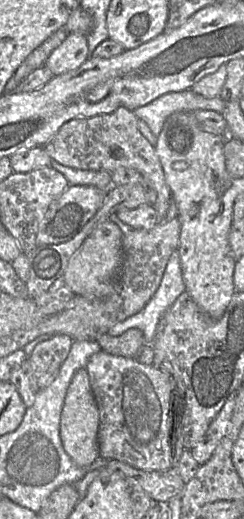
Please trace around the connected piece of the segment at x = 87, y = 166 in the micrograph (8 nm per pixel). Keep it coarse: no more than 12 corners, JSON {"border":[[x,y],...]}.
{"border":[[133,110],[77,117],[44,146],[75,169],[137,170],[157,193],[172,195]]}

